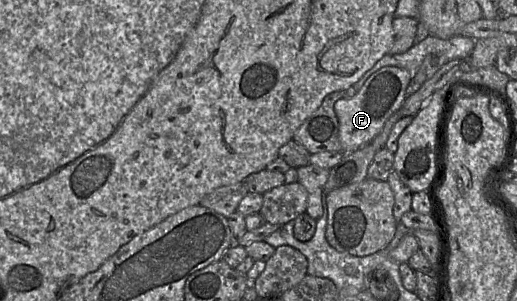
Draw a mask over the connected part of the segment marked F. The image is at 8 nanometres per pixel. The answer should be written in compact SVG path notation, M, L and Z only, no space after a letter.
M385 66L373 73L353 97L338 100L334 104L343 153L351 153L362 148L382 131L386 121L402 107L411 79L406 69Z

